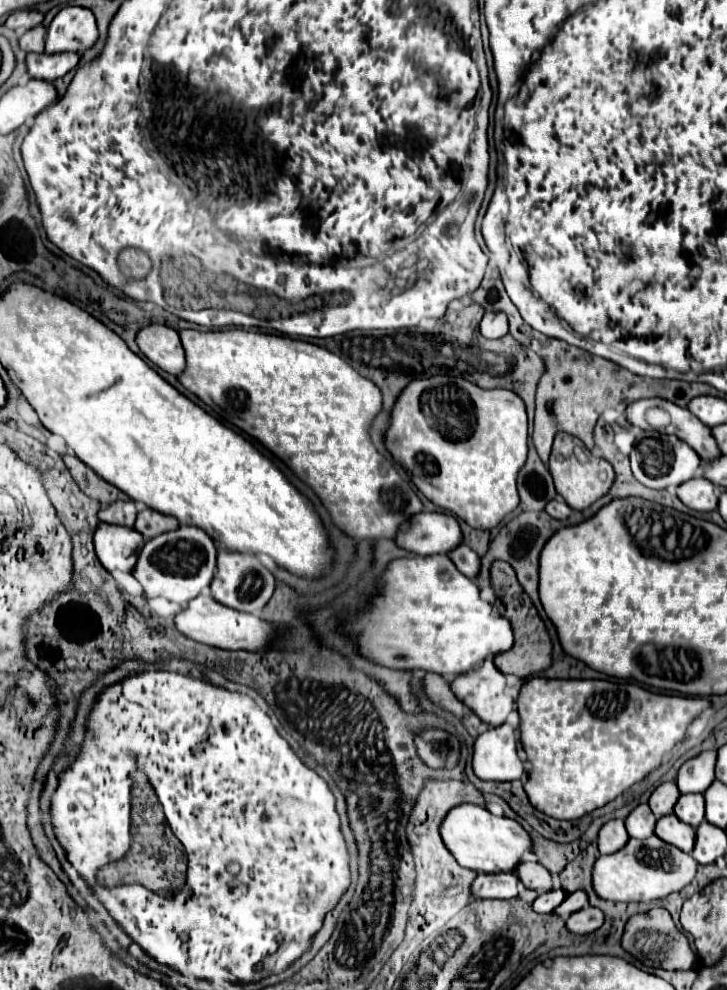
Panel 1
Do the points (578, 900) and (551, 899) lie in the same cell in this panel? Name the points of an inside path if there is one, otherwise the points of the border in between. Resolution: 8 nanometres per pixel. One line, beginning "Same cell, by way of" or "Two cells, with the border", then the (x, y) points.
Two cells, with the border (554, 912), (564, 902), (564, 899), (567, 897), (567, 894)

